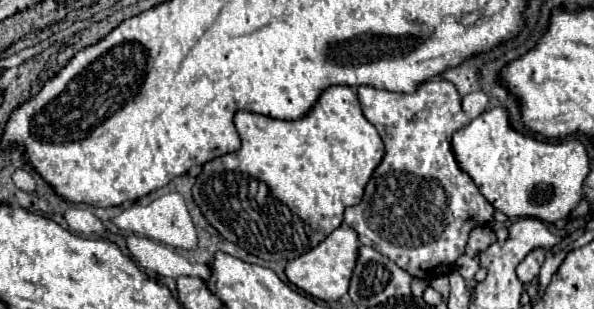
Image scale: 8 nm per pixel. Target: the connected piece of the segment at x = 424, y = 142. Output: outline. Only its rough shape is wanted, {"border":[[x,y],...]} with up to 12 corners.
{"border":[[358,86],[386,154],[344,226],[410,276],[494,222],[452,150],[456,86]]}

